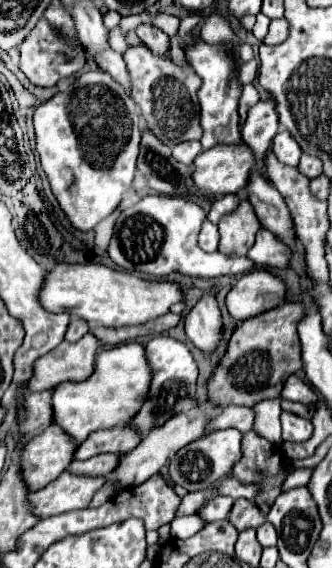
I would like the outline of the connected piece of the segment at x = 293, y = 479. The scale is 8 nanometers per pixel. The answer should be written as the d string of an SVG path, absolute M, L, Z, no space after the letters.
M294 470L292 474L286 476L286 480L284 480L284 484L280 486L280 490L282 490L282 492L288 492L290 488L306 486L308 480L310 480L310 472L312 472L312 470Z

